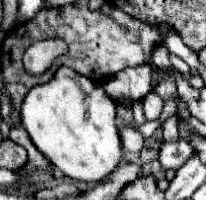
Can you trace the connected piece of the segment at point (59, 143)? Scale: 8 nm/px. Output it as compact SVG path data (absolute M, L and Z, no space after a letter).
M60 67L50 83L36 85L36 89L32 87L32 91L22 103L20 113L22 113L22 127L28 131L36 149L72 181L96 183L106 175L110 175L122 161L122 141L118 133L114 101L110 101L110 97L100 85L90 83L70 67Z

